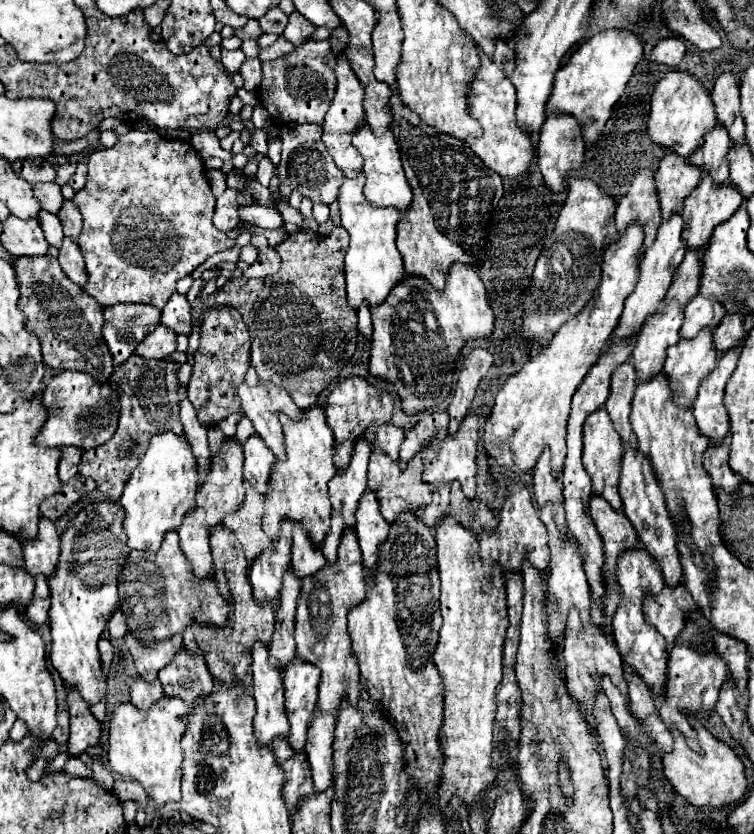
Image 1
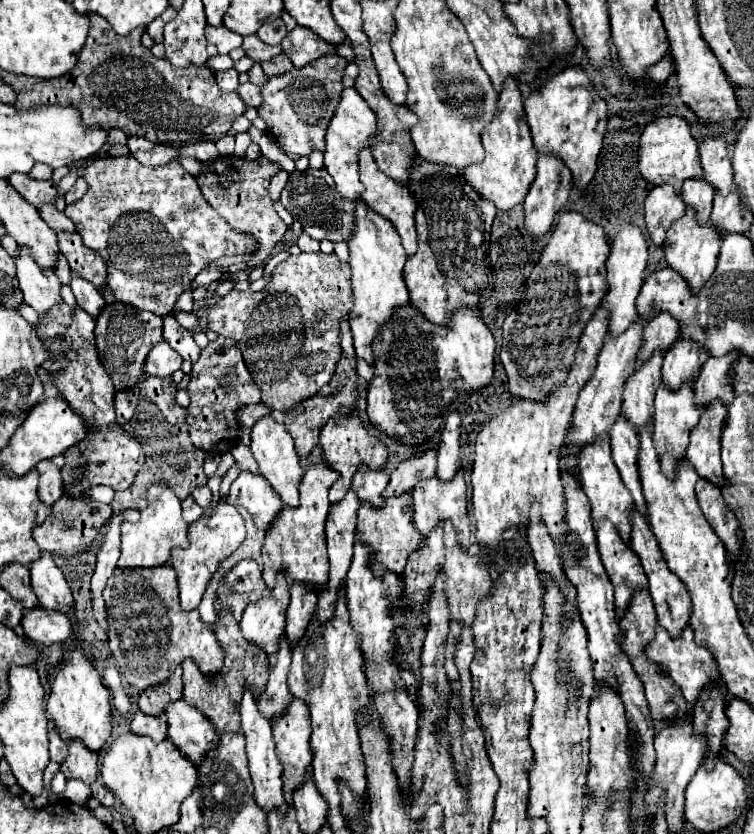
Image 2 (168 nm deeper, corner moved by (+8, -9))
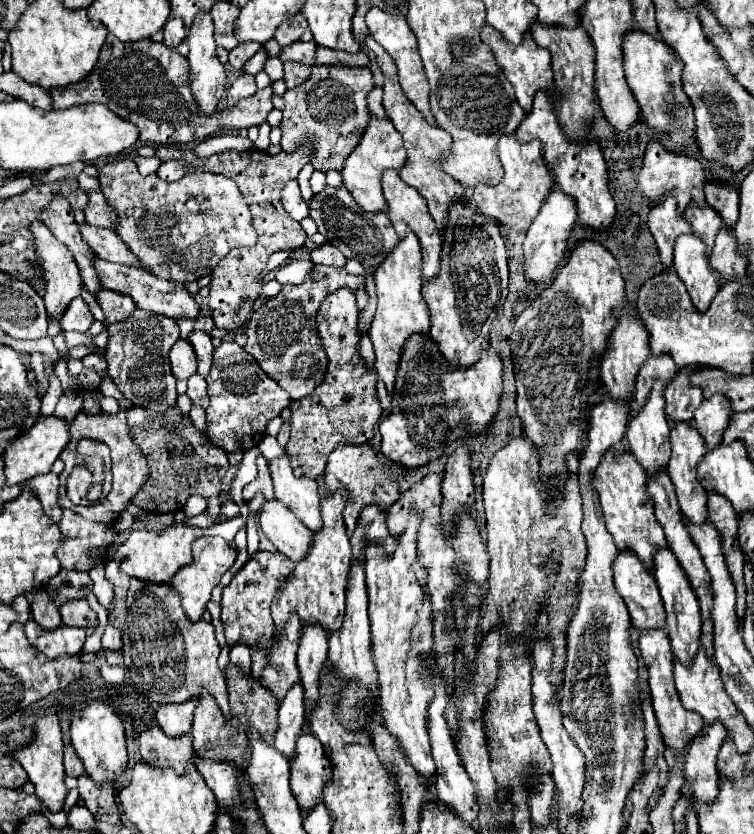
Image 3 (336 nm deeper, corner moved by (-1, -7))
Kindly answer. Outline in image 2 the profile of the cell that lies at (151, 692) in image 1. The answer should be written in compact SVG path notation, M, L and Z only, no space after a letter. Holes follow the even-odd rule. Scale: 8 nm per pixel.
M136 712L134 720L132 720L132 732L140 734L140 736L148 736L154 742L162 742L162 738L168 736L168 722L164 722L164 714L162 716L148 716L144 712Z

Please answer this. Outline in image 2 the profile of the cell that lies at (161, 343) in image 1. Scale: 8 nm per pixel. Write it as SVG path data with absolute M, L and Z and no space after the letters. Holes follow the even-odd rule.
M158 342L148 358L146 358L146 374L150 376L158 376L158 378L166 378L172 376L176 370L180 370L182 366L182 358L168 346L168 342Z

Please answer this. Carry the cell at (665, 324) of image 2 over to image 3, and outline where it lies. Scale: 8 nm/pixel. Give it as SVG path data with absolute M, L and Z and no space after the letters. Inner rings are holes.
M661 354L657 358L649 356L647 362L639 368L639 374L635 378L635 402L633 408L641 408L645 404L645 396L649 396L649 388L653 386L653 380L659 378L663 382L669 382L677 372L677 366L669 354Z

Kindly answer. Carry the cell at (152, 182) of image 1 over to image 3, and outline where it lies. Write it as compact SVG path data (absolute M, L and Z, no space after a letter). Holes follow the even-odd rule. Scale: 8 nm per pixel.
M123 158L107 162L99 170L99 182L117 214L113 232L137 256L141 268L157 278L185 286L211 274L229 250L257 244L247 202L237 184L221 174L193 172L177 182L167 182L157 174L141 176L135 162Z

